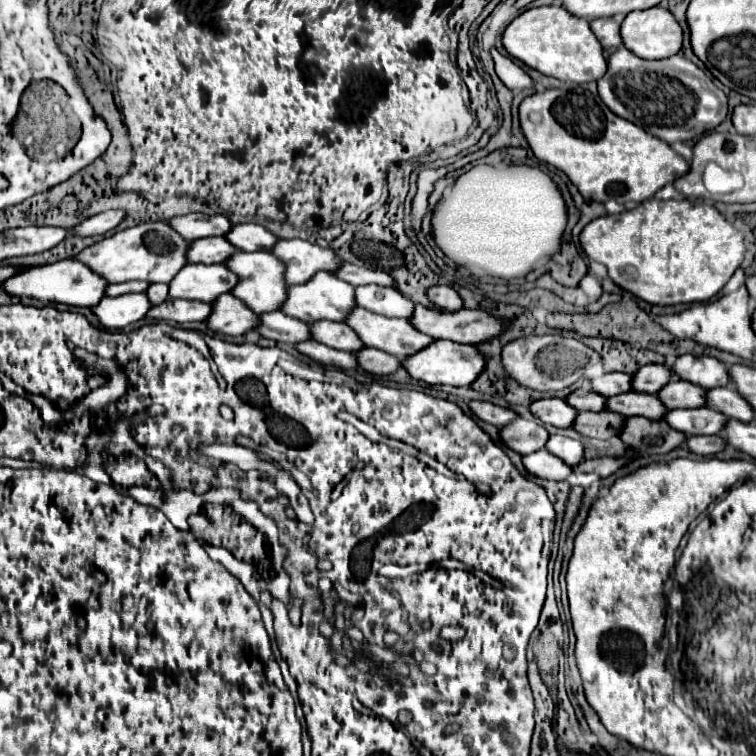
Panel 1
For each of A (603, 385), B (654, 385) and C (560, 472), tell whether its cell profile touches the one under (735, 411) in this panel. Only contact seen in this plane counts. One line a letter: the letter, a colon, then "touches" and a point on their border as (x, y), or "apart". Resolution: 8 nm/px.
A: apart
B: apart
C: apart

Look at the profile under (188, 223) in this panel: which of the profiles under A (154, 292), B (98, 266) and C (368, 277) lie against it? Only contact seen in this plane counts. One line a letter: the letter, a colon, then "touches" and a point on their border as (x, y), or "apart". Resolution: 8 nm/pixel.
A: apart
B: touches (178, 232)
C: apart

